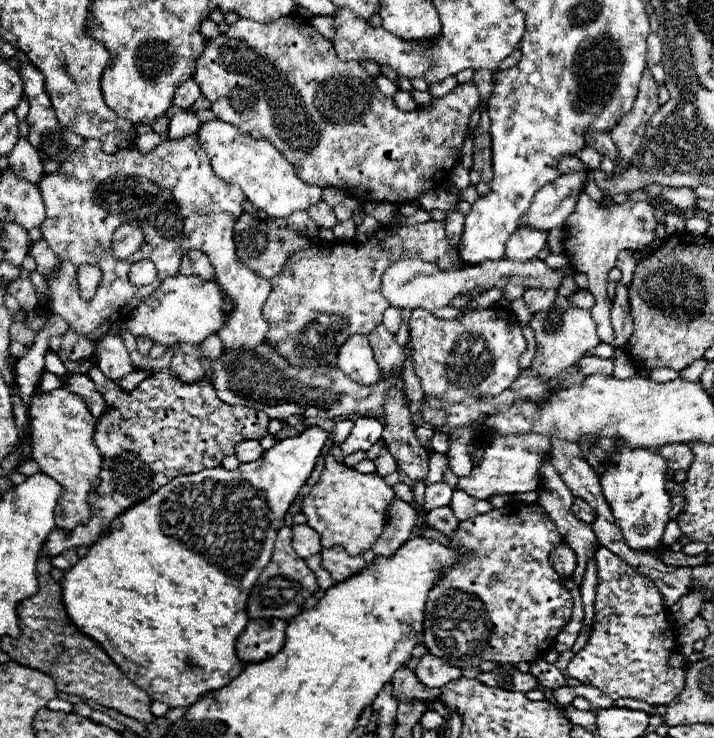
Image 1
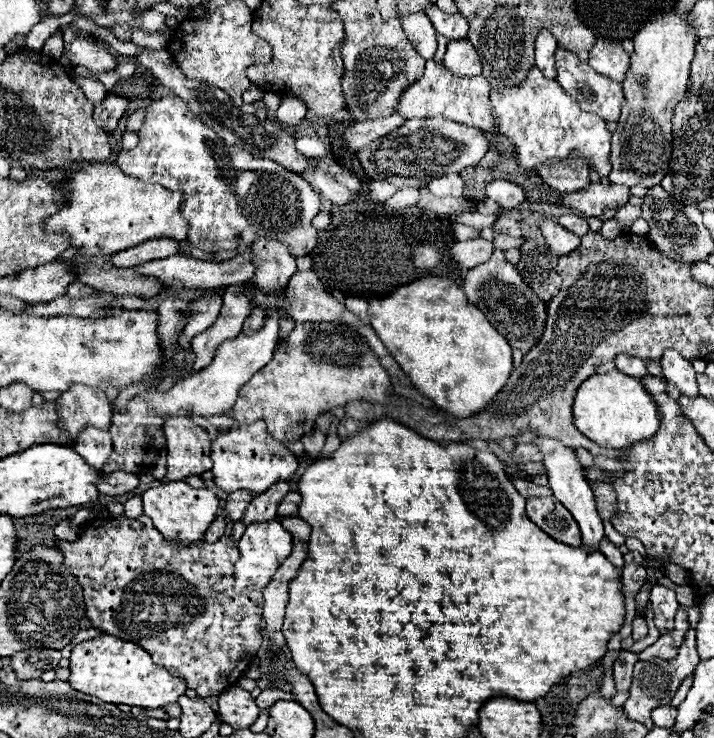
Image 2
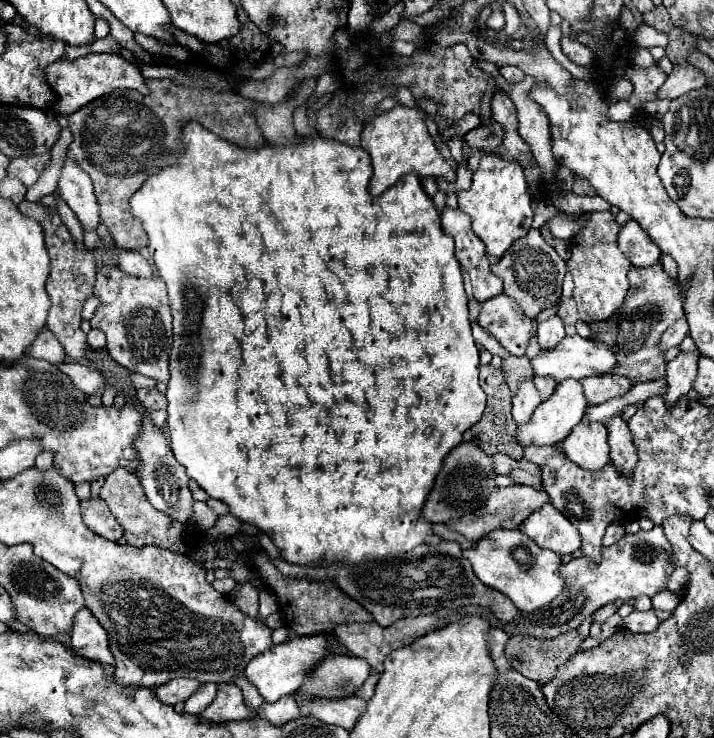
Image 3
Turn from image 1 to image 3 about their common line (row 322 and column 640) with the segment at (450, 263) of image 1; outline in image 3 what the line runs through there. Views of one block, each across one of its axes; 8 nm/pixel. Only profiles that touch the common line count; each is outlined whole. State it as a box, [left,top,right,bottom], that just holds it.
[592,264,684,382]

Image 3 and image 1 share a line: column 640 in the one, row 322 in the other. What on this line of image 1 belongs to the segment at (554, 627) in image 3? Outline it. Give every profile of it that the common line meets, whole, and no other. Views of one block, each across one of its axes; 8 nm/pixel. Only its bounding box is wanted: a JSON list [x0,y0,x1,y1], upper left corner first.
[530,298,600,378]

